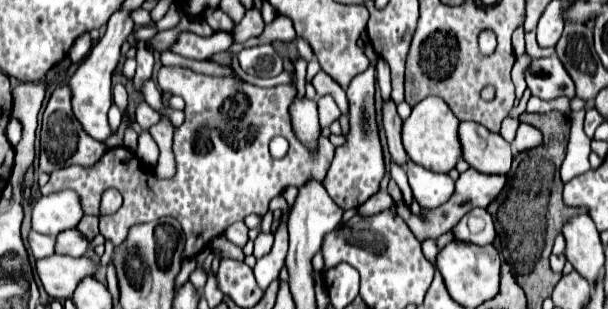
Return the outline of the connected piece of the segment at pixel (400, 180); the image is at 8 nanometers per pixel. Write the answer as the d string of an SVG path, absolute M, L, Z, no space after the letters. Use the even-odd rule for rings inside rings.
M390 164L390 176L396 180L396 184L400 186L402 194L404 194L404 202L412 206L412 190L410 190L410 184L408 184L408 178L406 178L406 172L398 166L398 164Z

